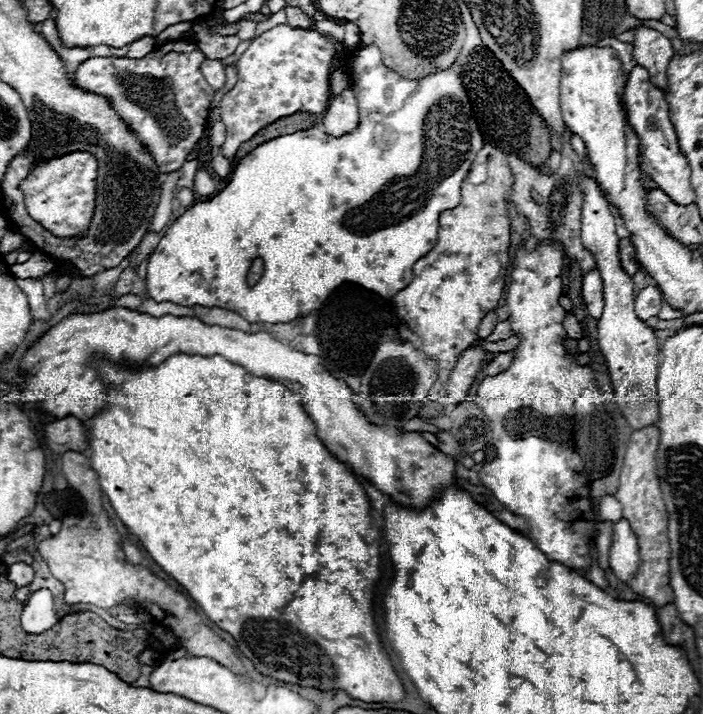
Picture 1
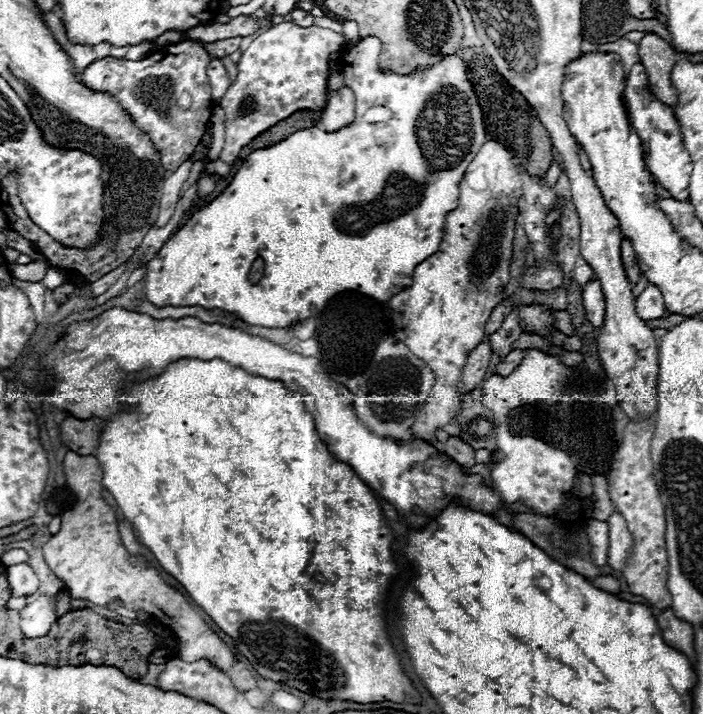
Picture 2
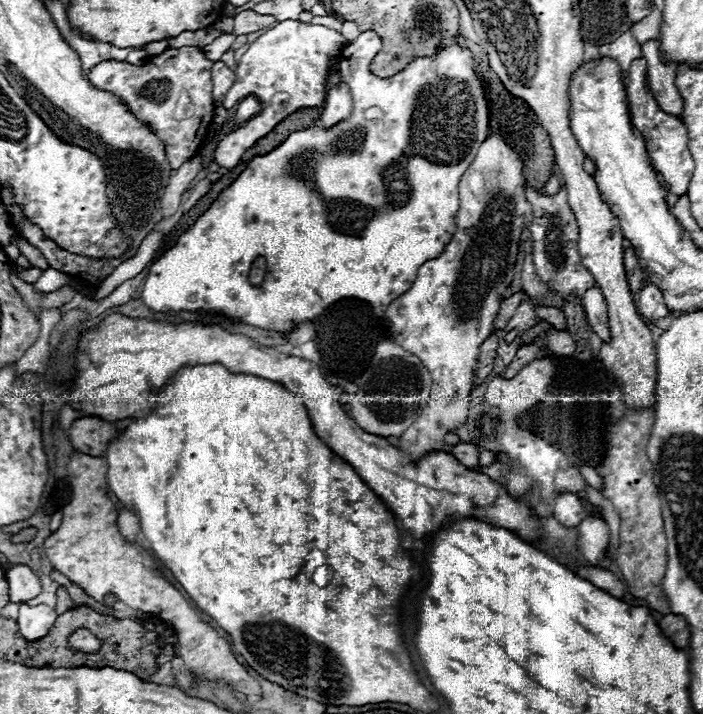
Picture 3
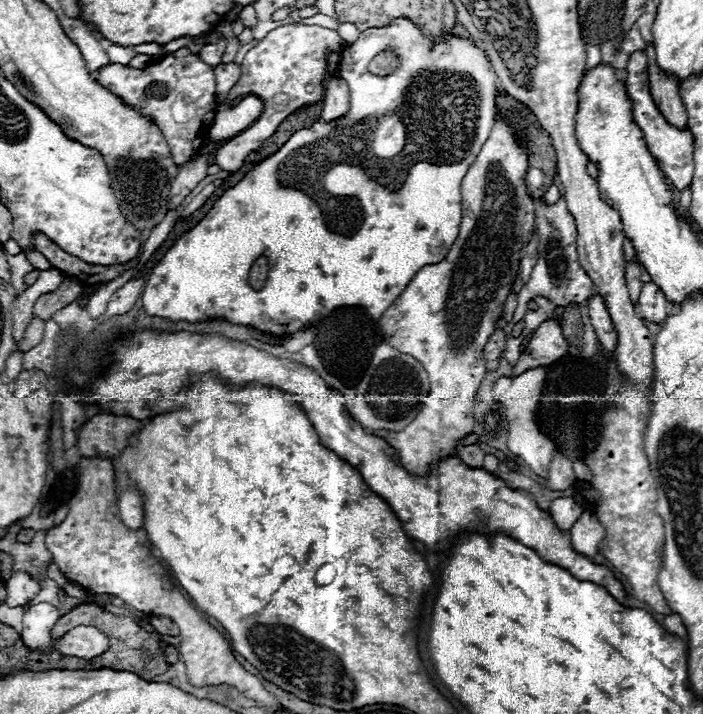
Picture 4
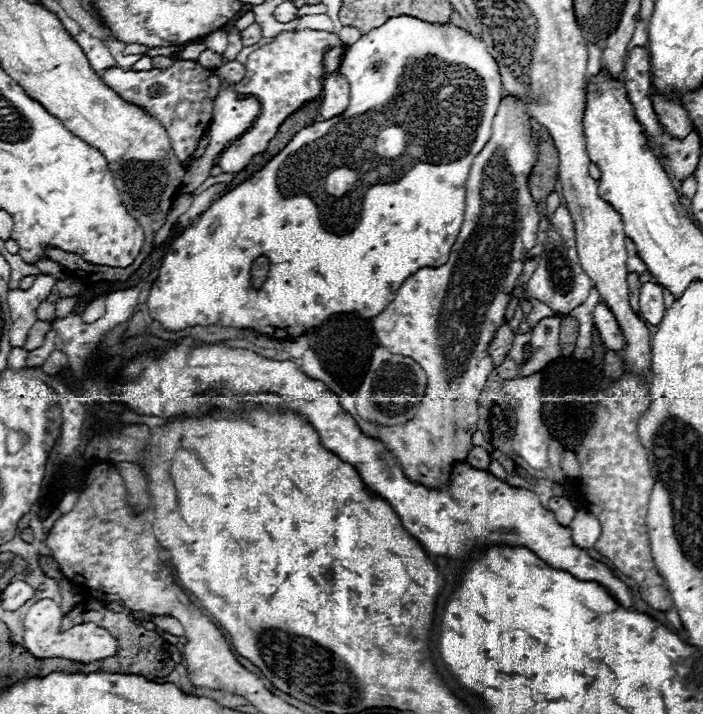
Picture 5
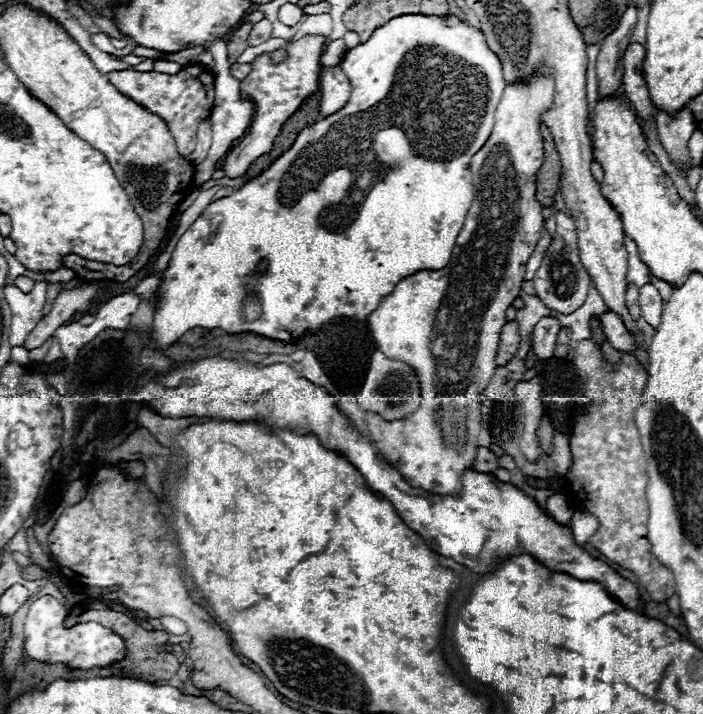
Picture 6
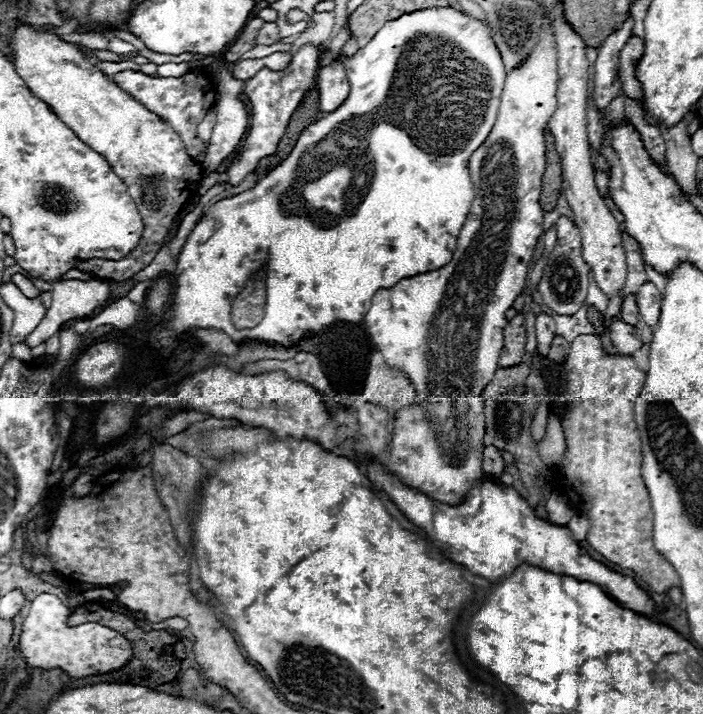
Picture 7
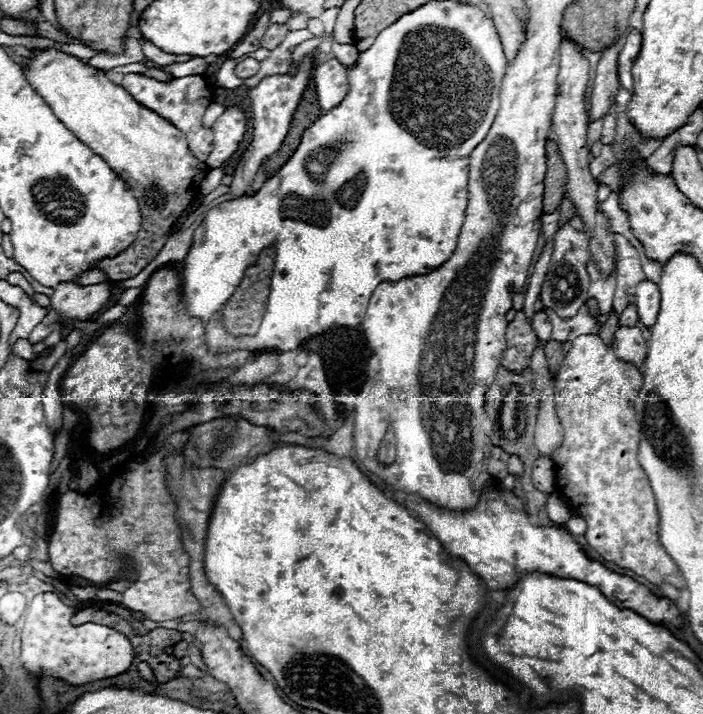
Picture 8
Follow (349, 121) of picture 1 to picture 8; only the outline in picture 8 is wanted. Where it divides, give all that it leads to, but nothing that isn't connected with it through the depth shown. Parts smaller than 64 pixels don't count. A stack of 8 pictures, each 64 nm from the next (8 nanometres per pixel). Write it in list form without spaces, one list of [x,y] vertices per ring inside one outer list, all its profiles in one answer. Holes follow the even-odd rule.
[[[330,58],[318,68],[314,68],[312,78],[318,92],[318,104],[322,110],[332,110],[334,106],[338,106],[350,90],[346,78],[346,66],[340,64],[336,58]]]

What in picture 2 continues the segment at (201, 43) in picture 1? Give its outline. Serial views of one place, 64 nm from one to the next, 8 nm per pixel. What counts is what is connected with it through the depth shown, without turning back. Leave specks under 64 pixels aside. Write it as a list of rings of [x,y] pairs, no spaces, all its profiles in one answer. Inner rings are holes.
[[[236,36],[236,38],[226,38],[226,40],[216,40],[216,42],[202,42],[202,46],[204,46],[204,50],[212,56],[212,58],[224,58],[224,56],[230,56],[232,52],[236,52],[238,50],[238,46],[240,46],[240,36]]]

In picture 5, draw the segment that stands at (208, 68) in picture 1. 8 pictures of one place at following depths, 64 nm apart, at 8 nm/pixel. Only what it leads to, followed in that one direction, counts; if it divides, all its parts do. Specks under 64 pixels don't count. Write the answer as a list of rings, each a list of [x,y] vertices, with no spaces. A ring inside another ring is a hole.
[[[232,60],[232,62],[226,62],[224,66],[216,68],[216,74],[220,76],[220,80],[222,80],[224,84],[238,84],[238,82],[244,78],[246,68],[244,68],[244,64]]]

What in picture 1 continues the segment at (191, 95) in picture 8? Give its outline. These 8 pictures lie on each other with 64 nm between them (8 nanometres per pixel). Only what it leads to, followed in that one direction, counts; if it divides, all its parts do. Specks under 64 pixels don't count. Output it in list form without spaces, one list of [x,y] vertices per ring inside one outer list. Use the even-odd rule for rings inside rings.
[[[166,42],[144,58],[88,58],[76,68],[72,80],[74,86],[108,98],[128,130],[152,152],[158,172],[172,172],[184,164],[206,128],[214,90],[200,74],[204,58],[196,44]]]

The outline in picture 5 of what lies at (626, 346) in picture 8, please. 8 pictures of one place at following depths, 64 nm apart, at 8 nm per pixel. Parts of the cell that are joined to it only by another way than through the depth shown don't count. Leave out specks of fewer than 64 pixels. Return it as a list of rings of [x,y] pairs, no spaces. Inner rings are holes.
[[[598,302],[592,316],[594,316],[594,326],[600,332],[600,338],[602,338],[604,346],[608,350],[620,352],[624,348],[624,336],[622,336],[622,330],[620,330],[614,314],[610,312],[610,308],[606,304]]]

